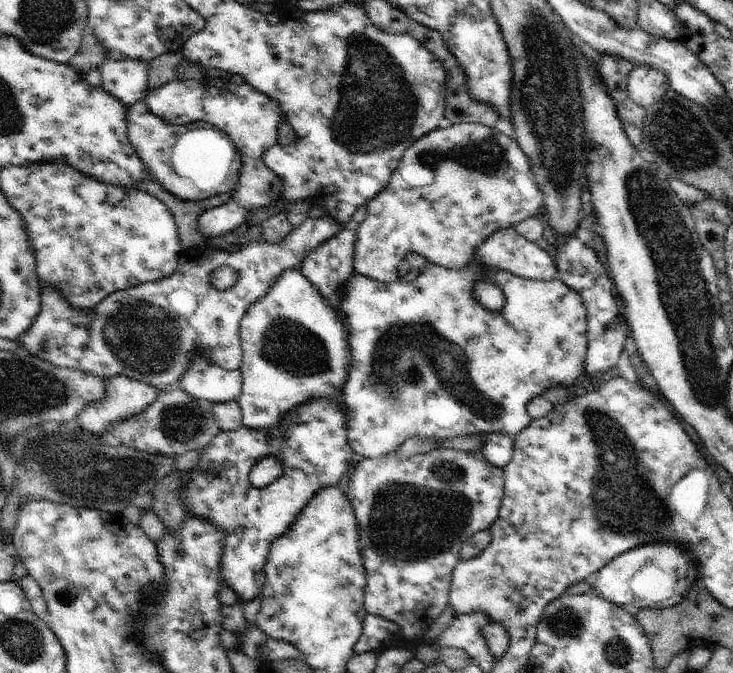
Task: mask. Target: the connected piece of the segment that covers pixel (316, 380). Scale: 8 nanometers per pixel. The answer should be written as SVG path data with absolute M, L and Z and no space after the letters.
M286 270L286 272L282 272L280 278L276 280L276 284L270 288L270 292L268 292L266 296L262 296L258 302L254 302L254 304L246 310L246 314L244 314L244 318L240 321L239 326L240 338L242 339L242 362L239 368L242 375L242 396L240 396L240 400L237 402L240 405L244 418L244 420L242 420L244 427L252 428L252 430L272 430L272 428L276 428L276 426L280 424L282 416L284 416L288 410L292 410L292 408L296 408L296 406L300 406L300 404L312 402L312 400L316 400L316 398L343 398L342 392L348 378L352 352L350 352L350 344L348 344L348 328L346 327L346 322L343 323L342 320L338 318L340 314L341 313L336 312L334 308L330 308L328 304L324 304L322 294L318 292L316 286L299 270Z

